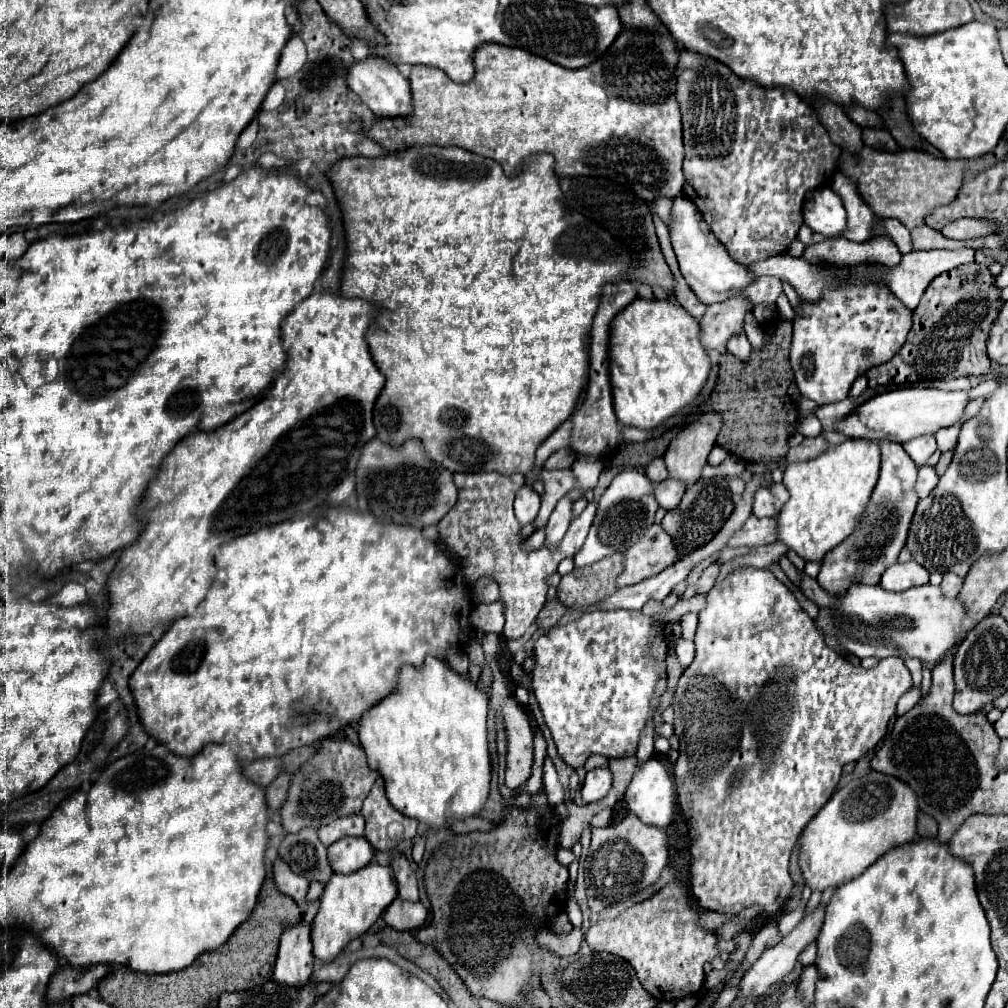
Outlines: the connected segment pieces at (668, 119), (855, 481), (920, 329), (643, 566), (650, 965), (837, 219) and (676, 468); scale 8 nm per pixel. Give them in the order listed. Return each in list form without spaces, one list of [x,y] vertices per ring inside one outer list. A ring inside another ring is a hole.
[[[625,28],[617,40],[613,42],[613,46],[609,48],[609,52],[599,58],[597,62],[593,62],[591,66],[579,68],[579,70],[567,70],[563,66],[557,66],[549,60],[543,60],[527,50],[521,48],[509,48],[509,46],[501,46],[495,42],[485,42],[481,46],[477,46],[477,50],[473,52],[473,64],[475,64],[475,74],[469,82],[465,84],[457,84],[453,82],[443,70],[439,68],[431,68],[431,66],[423,66],[423,64],[415,64],[411,68],[409,74],[409,84],[411,84],[411,112],[409,116],[403,118],[379,118],[375,116],[375,122],[371,126],[361,126],[361,130],[365,132],[365,138],[377,142],[379,146],[383,146],[389,152],[397,152],[401,148],[409,148],[409,146],[459,146],[463,150],[487,156],[495,162],[499,162],[505,170],[507,176],[513,176],[519,172],[519,166],[523,164],[525,158],[529,158],[531,154],[537,152],[549,152],[555,158],[555,170],[559,172],[559,176],[605,176],[605,178],[613,178],[615,182],[625,182],[625,186],[629,186],[631,190],[637,192],[637,196],[651,200],[657,194],[663,196],[677,196],[683,190],[683,172],[681,172],[681,162],[683,162],[683,134],[681,134],[681,112],[677,106],[677,100],[673,98],[673,90],[675,90],[675,74],[671,74],[677,66],[677,58],[679,58],[679,46],[667,36],[667,34],[649,34],[649,32],[641,32],[641,30],[629,30]]]
[[[847,440],[843,444],[831,444],[813,460],[787,466],[783,484],[791,498],[779,514],[781,540],[807,562],[821,560],[823,554],[841,544],[857,528],[861,512],[867,508],[879,478],[879,458],[879,442]]]
[[[977,262],[939,274],[925,290],[919,306],[913,310],[913,326],[911,326],[907,344],[895,358],[867,372],[869,386],[871,388],[887,386],[887,384],[895,384],[897,380],[901,380],[901,384],[915,384],[923,380],[945,380],[945,378],[959,378],[959,376],[971,376],[971,374],[973,376],[987,374],[989,358],[985,356],[985,338],[989,334],[989,326],[993,324],[993,320],[997,318],[1001,310],[1001,302],[997,298],[999,288],[995,288],[993,282],[995,278],[989,274],[989,270]],[[901,354],[915,354],[915,358],[913,362],[907,362],[901,358]]]
[[[653,524],[645,536],[627,550],[625,570],[617,578],[617,586],[633,586],[645,578],[651,578],[675,564],[677,558],[679,550],[673,544],[673,538],[661,528],[661,524]]]
[[[669,882],[653,898],[635,904],[619,918],[599,920],[587,932],[585,940],[595,952],[611,952],[625,958],[637,972],[643,988],[659,1002],[675,1002],[695,994],[703,986],[703,966],[723,952],[733,952],[733,940],[719,940],[713,932],[701,930],[695,922],[697,910],[683,882]]]
[[[829,186],[817,188],[805,198],[803,218],[813,232],[819,232],[829,238],[839,236],[847,224],[843,202]]]
[[[715,410],[701,414],[689,422],[671,440],[665,452],[665,464],[671,476],[693,484],[701,476],[701,468],[707,464],[707,456],[715,446],[715,438],[721,428],[721,416]]]

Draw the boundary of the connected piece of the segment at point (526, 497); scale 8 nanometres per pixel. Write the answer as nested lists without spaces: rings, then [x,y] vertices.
[[[523,486],[517,492],[517,496],[515,496],[515,516],[521,522],[521,526],[535,520],[537,512],[539,512],[539,502],[541,502],[539,494],[529,486]]]

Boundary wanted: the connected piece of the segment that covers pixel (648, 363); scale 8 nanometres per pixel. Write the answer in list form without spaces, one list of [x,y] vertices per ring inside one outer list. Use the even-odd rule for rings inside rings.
[[[637,298],[613,318],[609,376],[615,416],[621,424],[655,428],[699,396],[709,370],[709,356],[699,342],[699,322],[679,302]]]

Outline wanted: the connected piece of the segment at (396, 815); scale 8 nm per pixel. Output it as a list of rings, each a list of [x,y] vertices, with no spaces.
[[[377,778],[361,810],[365,818],[365,838],[375,850],[391,852],[401,840],[411,840],[417,832],[417,820],[407,818],[385,796],[383,778]]]

